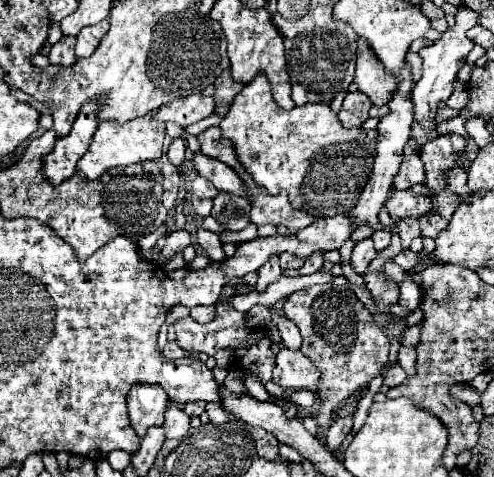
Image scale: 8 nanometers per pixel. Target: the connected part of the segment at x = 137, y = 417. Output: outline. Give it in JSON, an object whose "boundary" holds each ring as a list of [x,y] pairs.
{"boundary":[[[134,384],[128,392],[128,414],[132,428],[142,438],[150,426],[162,426],[168,394],[154,384]]]}

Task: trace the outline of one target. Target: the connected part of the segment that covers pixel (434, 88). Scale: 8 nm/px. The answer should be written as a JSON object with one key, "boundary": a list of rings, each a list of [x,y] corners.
{"boundary":[[[460,6],[456,12],[456,26],[448,28],[434,44],[420,50],[422,56],[422,78],[412,88],[412,102],[414,102],[414,124],[412,124],[412,136],[418,146],[426,144],[428,140],[434,140],[438,136],[436,132],[436,120],[434,114],[438,110],[440,100],[448,100],[448,96],[454,90],[454,80],[460,70],[462,60],[468,56],[468,52],[474,48],[474,42],[466,36],[470,28],[478,24],[478,12],[470,10],[468,6]]]}

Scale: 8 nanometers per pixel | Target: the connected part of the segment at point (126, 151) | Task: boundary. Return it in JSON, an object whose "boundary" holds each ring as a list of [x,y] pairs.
{"boundary":[[[152,114],[128,120],[124,124],[100,122],[100,126],[98,126],[94,138],[92,138],[92,144],[90,144],[88,152],[80,158],[76,170],[86,174],[88,180],[96,180],[108,168],[114,168],[114,166],[128,166],[128,164],[134,164],[134,162],[158,160],[162,156],[164,136],[166,136],[166,124],[154,122]]]}

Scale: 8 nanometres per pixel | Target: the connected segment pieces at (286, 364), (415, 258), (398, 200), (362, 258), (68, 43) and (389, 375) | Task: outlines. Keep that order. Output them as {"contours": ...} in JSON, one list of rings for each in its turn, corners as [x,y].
{"contours":[[[[284,348],[276,356],[272,380],[288,390],[316,390],[320,372],[302,352]]],[[[404,250],[400,252],[398,256],[394,256],[394,262],[404,268],[404,270],[414,270],[420,262],[422,262],[422,256],[420,254],[414,254],[412,250]]],[[[394,190],[392,198],[386,200],[386,208],[390,212],[390,218],[394,222],[398,222],[400,218],[406,218],[406,216],[418,218],[418,216],[430,212],[432,200],[430,200],[430,196],[424,196],[424,194],[416,196],[410,190]]],[[[366,238],[366,240],[356,242],[356,246],[354,246],[354,250],[352,250],[352,260],[350,260],[350,264],[352,264],[352,268],[354,268],[356,274],[364,276],[366,270],[368,270],[368,266],[370,266],[370,262],[372,262],[376,256],[378,256],[378,252],[374,250],[372,238]]],[[[62,38],[58,44],[52,46],[48,60],[50,64],[58,64],[58,66],[72,66],[76,64],[76,54],[74,54],[74,38]]],[[[396,362],[396,364],[392,364],[388,370],[386,370],[386,374],[384,374],[384,386],[388,386],[388,388],[394,388],[394,386],[400,386],[404,380],[406,380],[406,372],[404,372],[404,368]]]]}

